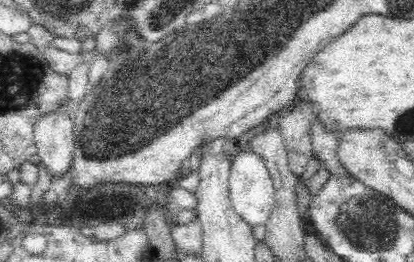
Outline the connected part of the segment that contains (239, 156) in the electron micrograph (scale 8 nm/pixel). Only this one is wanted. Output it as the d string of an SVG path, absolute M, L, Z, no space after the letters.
M241 151L233 156L228 189L233 208L247 224L252 227L267 224L276 198L271 175L259 155Z

